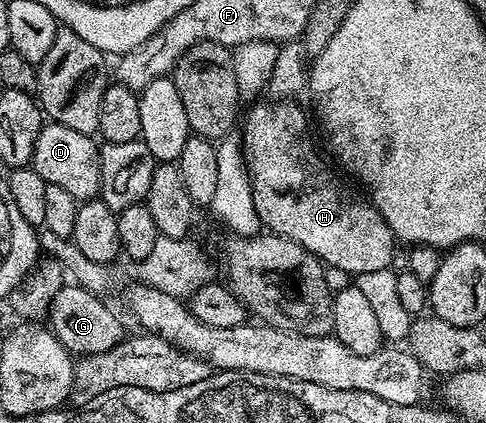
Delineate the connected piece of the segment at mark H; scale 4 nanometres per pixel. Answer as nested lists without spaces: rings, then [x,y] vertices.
[[[291,101],[265,103],[248,117],[242,132],[244,163],[248,167],[248,178],[252,181],[252,194],[256,200],[256,212],[261,222],[268,225],[273,234],[289,237],[294,243],[306,247],[329,270],[340,269],[349,275],[359,275],[370,271],[382,271],[393,263],[398,242],[390,231],[386,219],[376,210],[376,206],[363,192],[355,193],[334,170],[328,169],[320,158],[312,133],[308,130],[308,117]]]

